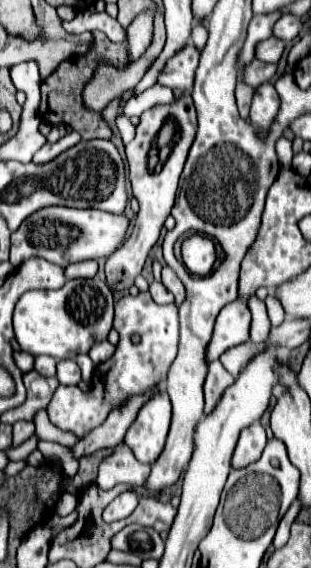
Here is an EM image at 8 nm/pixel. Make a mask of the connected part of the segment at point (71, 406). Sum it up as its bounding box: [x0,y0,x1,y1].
[48,293,178,437]

